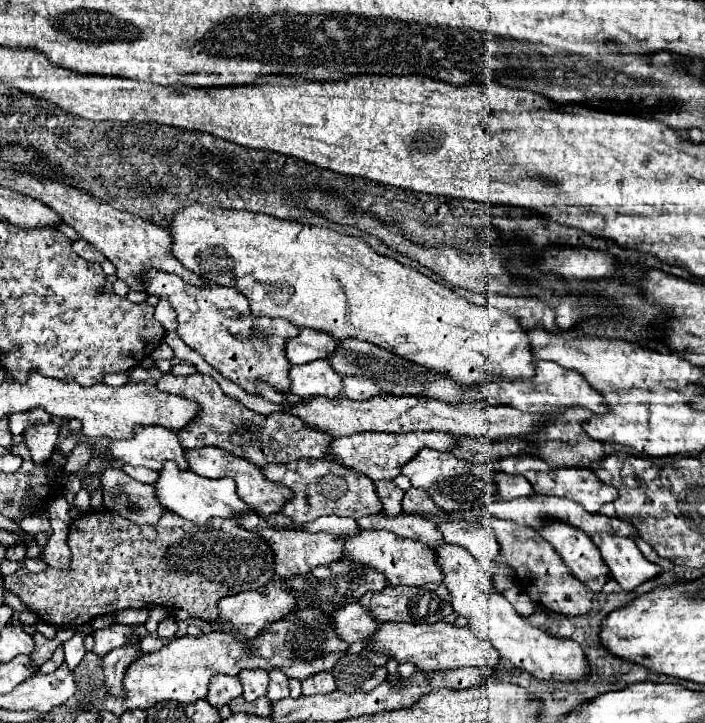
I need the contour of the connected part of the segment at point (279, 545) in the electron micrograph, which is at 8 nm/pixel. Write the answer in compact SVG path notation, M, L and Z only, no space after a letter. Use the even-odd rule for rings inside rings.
M253 514L253 516L241 516L241 520L235 520L237 524L241 524L247 532L257 532L257 536L261 536L263 540L269 540L269 548L273 548L275 554L275 578L285 578L285 576L293 576L293 574L307 574L309 570L313 570L315 566L321 564L331 564L335 560L341 558L343 552L343 542L333 536L333 534L311 534L311 532L273 532L267 522Z

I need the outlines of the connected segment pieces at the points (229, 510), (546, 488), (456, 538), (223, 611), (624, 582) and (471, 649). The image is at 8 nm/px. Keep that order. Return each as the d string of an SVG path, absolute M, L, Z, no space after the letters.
M165 462L165 466L159 470L159 478L155 480L153 488L159 504L195 524L205 524L213 516L231 518L235 514L251 512L251 508L243 504L237 496L235 482L231 478L201 478L191 470L179 470L173 462Z
M555 468L547 472L535 472L533 490L535 494L579 502L591 514L597 514L603 502L613 502L617 498L617 490L603 484L595 472L587 468Z
M445 520L445 524L437 524L437 530L449 544L467 548L479 562L491 562L499 552L491 528L479 528L461 520Z
M271 580L263 588L241 592L241 594L235 594L235 596L225 596L225 598L221 598L217 602L217 606L219 606L219 620L223 624L229 624L233 630L237 630L243 640L251 640L261 630L265 630L273 622L281 620L285 614L289 614L293 610L293 604L295 604L295 596L285 590L285 584L281 580Z
M609 532L591 536L595 546L601 550L601 556L605 564L609 566L613 578L619 582L623 590L633 590L641 582L655 578L657 574L663 572L659 564L649 562L637 544L629 538L621 536L609 536Z
M381 622L377 630L365 640L365 650L385 652L387 658L397 660L399 664L411 662L423 672L449 670L449 668L465 668L465 666L497 666L499 652L489 644L489 640L481 640L469 628L457 628L447 622L437 624L407 624L407 622Z

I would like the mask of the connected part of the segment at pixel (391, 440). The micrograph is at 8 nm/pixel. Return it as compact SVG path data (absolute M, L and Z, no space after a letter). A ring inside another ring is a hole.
M367 432L367 434L353 434L345 438L335 438L329 444L329 456L337 464L349 466L371 480L381 480L381 478L395 478L399 476L399 468L409 462L421 448L435 448L439 452L449 452L455 444L455 438L449 436L447 432Z

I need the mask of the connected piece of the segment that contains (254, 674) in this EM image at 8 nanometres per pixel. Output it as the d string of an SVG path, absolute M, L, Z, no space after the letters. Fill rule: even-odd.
M253 668L253 670L245 670L245 672L239 672L239 678L241 678L241 684L243 684L243 698L247 702L253 702L261 696L267 694L267 688L269 688L269 676L265 670L259 670L259 668Z

